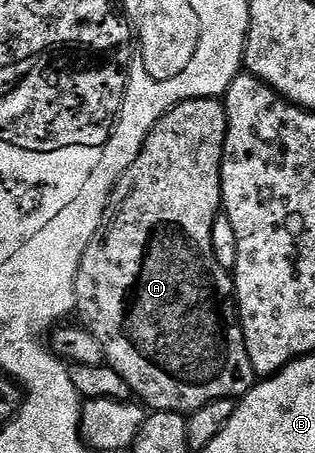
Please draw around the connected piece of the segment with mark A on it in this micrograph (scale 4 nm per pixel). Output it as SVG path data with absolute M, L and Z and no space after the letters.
M219 98L191 99L185 103L179 103L174 110L166 113L154 125L149 133L147 141L142 145L138 157L130 165L130 169L124 171L124 175L112 191L108 199L108 207L100 222L98 233L86 245L86 253L82 253L82 261L78 265L76 274L76 311L81 315L88 330L102 341L104 358L107 366L126 380L132 387L133 396L141 404L147 405L152 411L179 411L191 413L202 409L202 405L210 405L210 401L219 399L243 399L250 389L256 386L258 376L254 365L250 365L250 353L246 353L246 341L244 330L240 328L240 312L236 306L234 294L233 276L222 265L218 265L218 257L214 257L214 241L212 240L212 226L214 221L222 213L222 173L220 162L224 156L224 142L228 132L228 118L223 102Z

